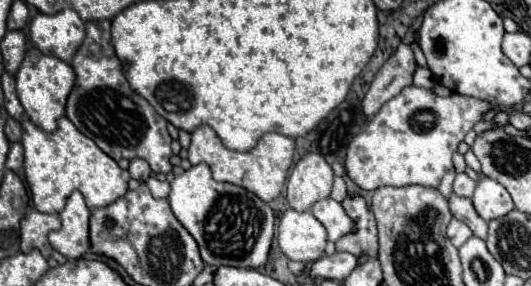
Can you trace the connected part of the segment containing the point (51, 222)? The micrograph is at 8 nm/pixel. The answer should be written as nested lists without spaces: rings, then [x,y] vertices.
[[[29,210],[27,216],[21,220],[21,252],[31,252],[37,248],[45,258],[51,256],[53,248],[47,240],[51,230],[57,230],[61,220],[57,214],[43,214],[37,210]]]

